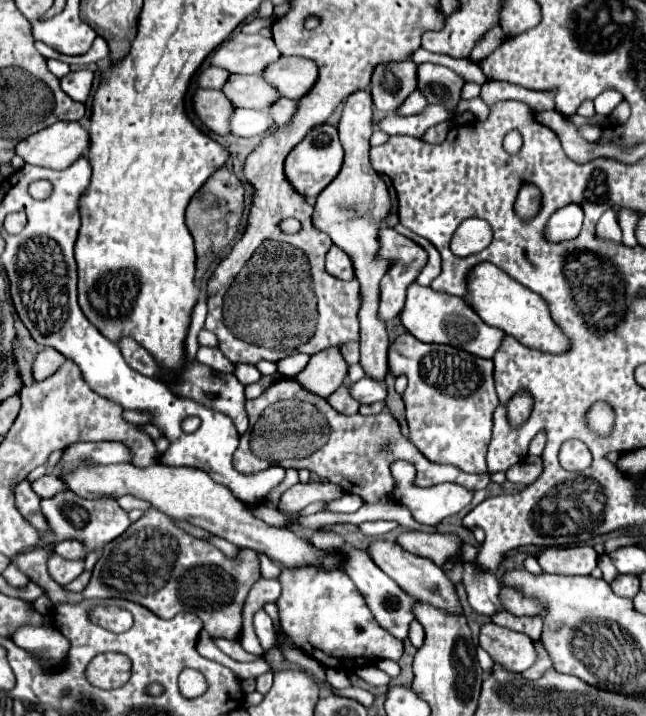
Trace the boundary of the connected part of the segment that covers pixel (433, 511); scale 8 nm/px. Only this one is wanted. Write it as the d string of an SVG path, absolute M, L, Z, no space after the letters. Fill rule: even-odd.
M396 461L390 465L390 473L394 477L394 491L390 493L394 503L400 503L404 507L410 509L412 517L418 523L426 523L426 525L440 525L442 519L456 515L460 509L464 509L470 501L472 501L472 491L460 487L460 485L452 485L452 483L442 483L429 488L418 487L414 485L414 477L416 477L416 469L406 463L406 461Z

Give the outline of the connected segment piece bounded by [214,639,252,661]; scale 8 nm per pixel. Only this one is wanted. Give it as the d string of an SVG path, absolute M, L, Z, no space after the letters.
M214 639L214 643L226 653L226 655L230 655L232 659L236 659L236 661L252 661L252 655L250 653L246 653L244 649L242 649L242 645L240 645L240 641L226 641L226 639Z

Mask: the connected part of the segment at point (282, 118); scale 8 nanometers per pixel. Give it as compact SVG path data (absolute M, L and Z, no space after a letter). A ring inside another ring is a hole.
M278 97L278 99L268 107L268 115L270 115L270 119L274 121L274 125L284 127L284 125L290 121L294 109L296 109L296 101Z

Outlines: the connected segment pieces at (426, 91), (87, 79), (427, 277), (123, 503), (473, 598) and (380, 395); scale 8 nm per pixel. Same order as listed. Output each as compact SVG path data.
M422 63L418 65L418 91L428 103L442 103L456 107L460 101L462 81L448 67Z
M78 69L78 71L70 71L68 75L64 75L60 79L60 85L64 89L64 93L68 93L74 101L84 103L90 95L90 87L92 87L92 79L94 73L88 69Z
M412 233L412 239L428 253L428 263L426 263L426 267L420 271L416 283L420 283L420 285L430 285L430 281L440 273L440 253L436 251L436 247L434 247L432 243L420 237L420 235Z
M125 495L117 499L119 506L126 512L130 512L133 509L139 508L145 511L150 508L150 503L142 501L141 499L135 498L131 495Z
M466 563L464 565L464 575L462 575L462 583L466 587L468 593L468 603L476 613L482 615L492 615L494 611L500 611L500 601L498 601L498 577L486 569L482 569L480 565Z
M364 377L358 383L348 385L348 391L362 405L386 399L386 385L380 385L380 381L372 381L370 377Z

